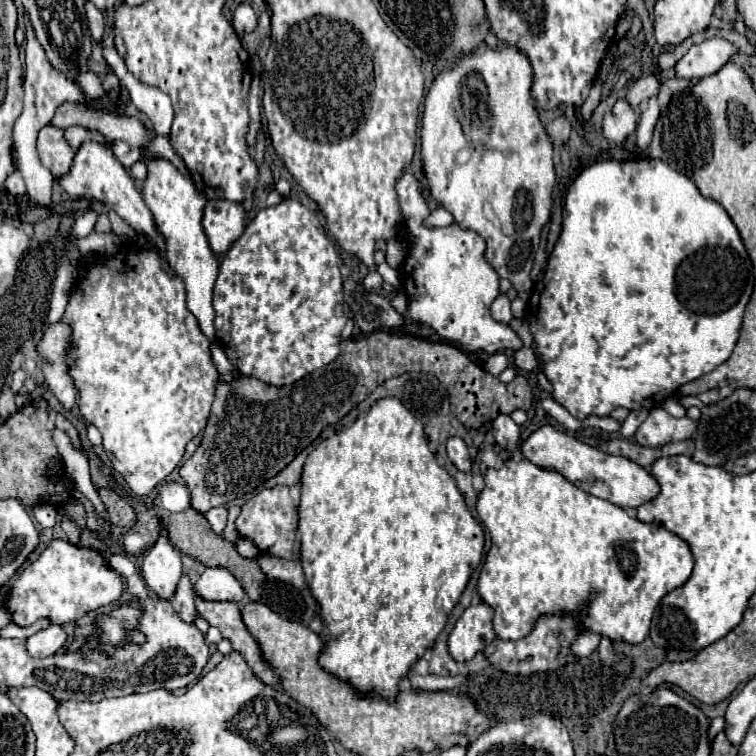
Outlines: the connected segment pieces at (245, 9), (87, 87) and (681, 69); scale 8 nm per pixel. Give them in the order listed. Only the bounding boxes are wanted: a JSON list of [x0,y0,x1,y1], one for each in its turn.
[[233,3,257,35],[79,73,105,99],[675,39,739,79]]

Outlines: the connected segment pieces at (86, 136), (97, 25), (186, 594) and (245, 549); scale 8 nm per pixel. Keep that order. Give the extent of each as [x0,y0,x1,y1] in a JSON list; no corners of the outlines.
[[65,127,103,145],[85,3,105,41],[171,575,197,623],[235,539,259,557]]

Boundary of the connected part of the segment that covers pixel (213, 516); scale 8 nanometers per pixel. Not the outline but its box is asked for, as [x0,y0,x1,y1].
[205,507,227,535]

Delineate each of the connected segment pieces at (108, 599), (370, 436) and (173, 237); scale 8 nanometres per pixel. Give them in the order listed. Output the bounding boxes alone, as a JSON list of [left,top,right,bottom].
[[7,539,123,627],[299,397,485,701],[143,159,219,341]]

